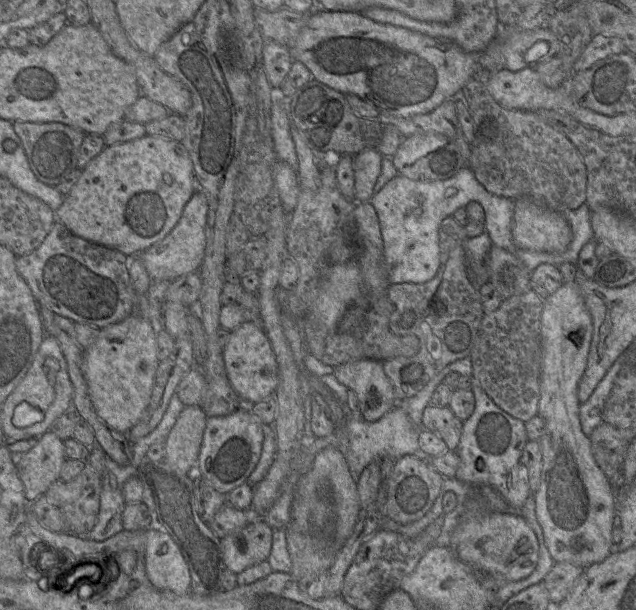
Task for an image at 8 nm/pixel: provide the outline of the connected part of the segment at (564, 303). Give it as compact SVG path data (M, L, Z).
M576 281L563 283L554 293L544 299L543 311L541 315L541 377L540 399L538 406L538 415L543 420L544 430L538 440L542 452L542 472L539 488L534 493L536 502L536 517L543 531L545 544L554 562L569 562L582 568L587 568L592 564L603 561L615 551L615 547L612 542L612 531L614 528L613 522L616 517L616 492L611 486L609 478L595 462L591 450L590 439L583 433L579 419L580 402L578 400L578 386L587 366L592 335L592 319Z

